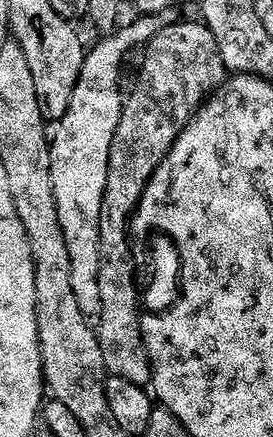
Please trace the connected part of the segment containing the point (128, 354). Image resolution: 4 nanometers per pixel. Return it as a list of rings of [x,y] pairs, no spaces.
[[[203,21],[176,22],[153,36],[140,66],[140,79],[132,95],[129,93],[124,99],[118,132],[114,132],[114,144],[110,144],[102,220],[98,220],[98,292],[102,295],[98,337],[104,367],[111,377],[139,383],[146,378],[146,355],[140,331],[142,290],[138,285],[138,262],[136,266],[128,243],[130,223],[154,172],[166,160],[178,136],[225,81],[218,40],[214,40]]]

